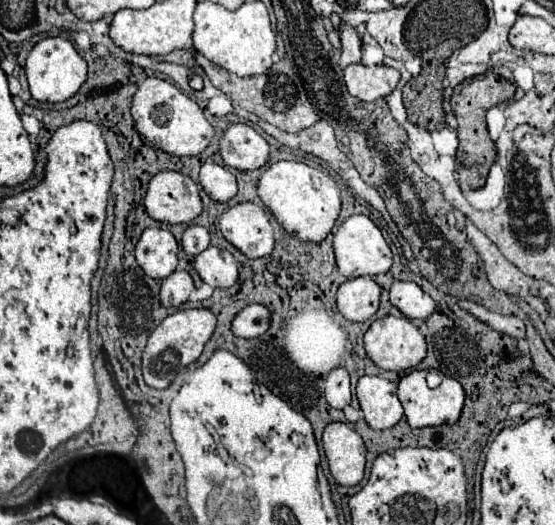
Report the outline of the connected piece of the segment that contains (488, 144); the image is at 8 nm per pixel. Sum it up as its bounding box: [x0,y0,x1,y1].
[452,72,516,190]

